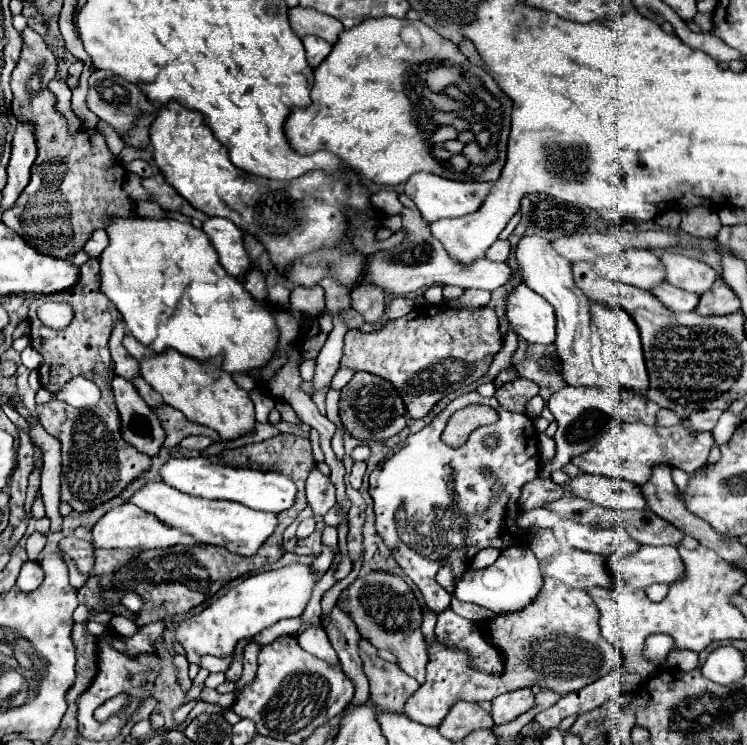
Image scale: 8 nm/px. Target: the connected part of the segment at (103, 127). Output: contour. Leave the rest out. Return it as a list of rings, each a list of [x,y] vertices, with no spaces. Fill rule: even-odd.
[[[99,120],[97,129],[104,135],[106,143],[114,158],[117,158],[124,148],[122,137],[114,130],[114,128],[102,120]]]

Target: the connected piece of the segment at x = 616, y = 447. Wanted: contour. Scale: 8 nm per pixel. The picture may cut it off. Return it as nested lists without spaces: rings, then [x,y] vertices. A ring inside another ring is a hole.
[[[634,422],[634,424],[620,424],[618,428],[610,430],[598,442],[596,448],[588,450],[588,454],[582,454],[580,458],[574,458],[574,464],[588,474],[620,478],[620,480],[628,480],[632,484],[644,486],[650,480],[652,468],[656,464],[668,464],[672,468],[684,470],[686,474],[696,472],[698,466],[706,464],[706,458],[714,444],[716,442],[710,432],[700,432],[692,436],[680,424],[662,428],[662,426],[646,426],[642,422]]]

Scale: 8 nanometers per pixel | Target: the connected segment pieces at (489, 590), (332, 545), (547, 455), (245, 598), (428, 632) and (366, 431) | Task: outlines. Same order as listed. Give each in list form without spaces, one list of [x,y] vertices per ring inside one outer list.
[[[512,546],[512,550],[504,550],[504,554],[500,554],[492,566],[478,572],[466,572],[456,584],[454,596],[460,602],[472,602],[496,614],[512,614],[528,606],[540,594],[544,584],[542,578],[544,574],[532,550],[528,546]]]
[[[330,526],[324,528],[324,534],[322,534],[322,542],[332,550],[332,554],[336,556],[338,554],[338,532]]]
[[[540,434],[540,436],[538,436],[538,440],[540,440],[541,460],[552,460],[552,458],[554,458],[554,450],[556,450],[554,440],[552,440],[552,438],[548,438],[546,434]]]
[[[302,564],[252,574],[238,586],[230,588],[222,598],[214,600],[200,614],[178,622],[176,640],[184,646],[190,664],[200,664],[200,658],[206,654],[218,658],[232,656],[240,640],[248,636],[256,636],[258,632],[276,624],[282,618],[302,616],[314,584],[316,584],[314,572],[310,570],[310,566],[302,566]]]
[[[426,610],[424,614],[424,624],[422,624],[422,634],[426,642],[434,642],[434,626],[436,626],[436,614],[432,610]]]
[[[356,372],[352,382],[348,382],[342,388],[342,398],[340,398],[340,416],[344,422],[344,428],[362,442],[382,442],[398,434],[402,428],[408,426],[408,416],[406,416],[406,406],[396,388],[388,382],[382,380],[376,374],[368,372]]]

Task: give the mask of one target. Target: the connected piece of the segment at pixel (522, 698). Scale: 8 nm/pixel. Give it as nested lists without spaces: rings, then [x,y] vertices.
[[[530,688],[506,692],[492,700],[490,716],[492,716],[494,724],[506,724],[506,722],[512,722],[514,718],[518,718],[520,714],[532,710],[534,704],[536,702],[534,702],[534,694]]]

